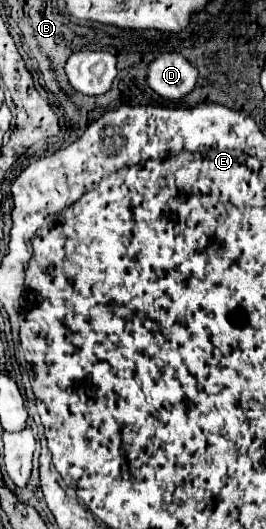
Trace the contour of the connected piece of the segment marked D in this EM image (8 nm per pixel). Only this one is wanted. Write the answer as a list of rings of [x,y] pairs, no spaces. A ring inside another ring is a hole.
[[[166,52],[148,64],[146,82],[156,94],[168,100],[180,100],[194,90],[196,78],[196,68],[182,54]]]

